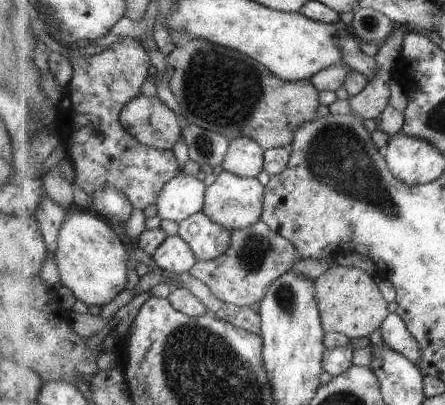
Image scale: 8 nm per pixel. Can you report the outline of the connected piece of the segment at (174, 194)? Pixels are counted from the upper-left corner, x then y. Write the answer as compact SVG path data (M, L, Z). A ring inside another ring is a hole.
M181 170L166 183L157 200L157 215L177 224L204 211L207 185L201 176L191 176Z

